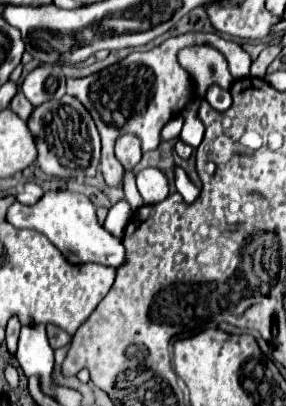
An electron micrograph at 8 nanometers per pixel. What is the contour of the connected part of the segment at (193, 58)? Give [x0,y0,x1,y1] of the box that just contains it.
[180,46,232,98]

